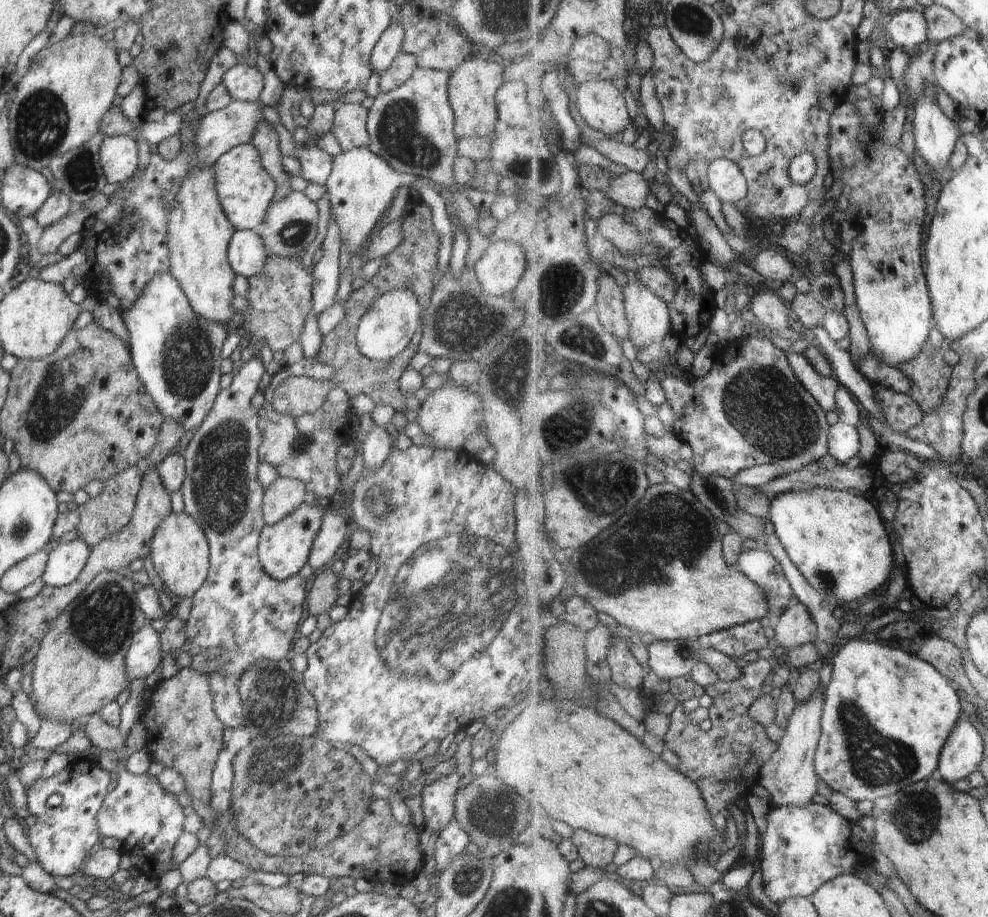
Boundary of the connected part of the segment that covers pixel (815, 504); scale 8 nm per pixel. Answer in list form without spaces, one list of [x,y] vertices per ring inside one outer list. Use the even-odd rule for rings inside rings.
[[[816,487],[816,488],[804,488],[804,490],[792,490],[791,492],[784,492],[784,494],[778,494],[776,498],[770,503],[769,508],[769,518],[775,525],[776,536],[779,537],[781,543],[788,550],[790,558],[794,560],[794,564],[803,570],[804,576],[810,580],[810,584],[816,588],[816,590],[822,590],[832,594],[832,596],[838,596],[842,603],[844,602],[856,602],[856,600],[862,600],[864,596],[870,596],[872,592],[880,590],[882,586],[888,584],[892,572],[894,572],[894,546],[892,546],[892,538],[886,530],[885,520],[882,520],[880,516],[880,510],[870,502],[866,500],[865,496],[859,492],[840,490],[840,489],[830,489],[826,487]]]

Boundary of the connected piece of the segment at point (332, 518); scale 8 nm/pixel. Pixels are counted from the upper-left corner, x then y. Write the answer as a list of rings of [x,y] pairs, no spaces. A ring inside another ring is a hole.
[[[335,509],[326,511],[307,560],[308,566],[313,571],[326,566],[334,558],[340,546],[344,544],[347,523],[342,516],[338,515]]]

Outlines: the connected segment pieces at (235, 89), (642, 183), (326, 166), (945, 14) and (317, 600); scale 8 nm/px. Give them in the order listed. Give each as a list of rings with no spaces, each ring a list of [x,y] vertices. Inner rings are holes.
[[[253,63],[235,65],[223,74],[223,84],[233,100],[255,102],[259,101],[262,92],[262,74]]]
[[[632,170],[614,178],[607,194],[618,205],[631,210],[648,207],[653,195],[644,175]]]
[[[298,143],[294,157],[301,164],[301,176],[310,184],[324,186],[333,167],[333,157],[316,145]]]
[[[934,4],[924,11],[930,25],[929,40],[932,42],[944,42],[968,30],[968,24],[951,8]]]
[[[329,567],[318,574],[305,601],[310,615],[317,617],[324,612],[328,613],[335,606],[336,599],[339,597],[338,581],[339,577]]]

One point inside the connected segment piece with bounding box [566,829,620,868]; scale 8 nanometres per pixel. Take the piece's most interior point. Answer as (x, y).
(597, 851)

